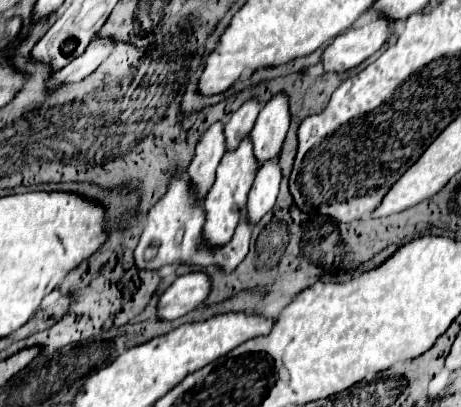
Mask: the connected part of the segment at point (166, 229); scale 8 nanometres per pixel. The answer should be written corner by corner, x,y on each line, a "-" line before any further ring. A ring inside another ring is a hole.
175,172
169,180
169,188
163,194
163,198
147,212
147,224
141,234
141,240
135,248
135,264
139,268
161,268
171,262
187,262
197,266
209,266
217,264
225,272
231,272
249,252
249,240
253,224
249,224
247,216
239,220
235,228
235,238
231,238
227,244
211,248
203,240
203,224
205,224
205,210
203,200
195,194
193,182
189,180
187,172

